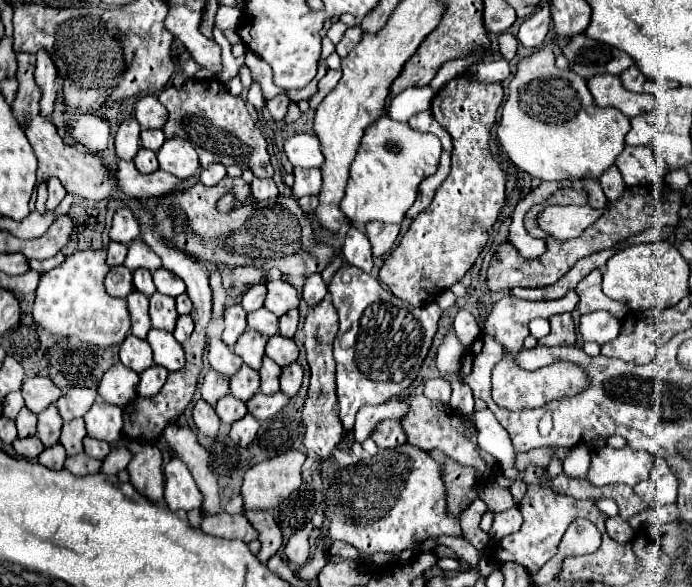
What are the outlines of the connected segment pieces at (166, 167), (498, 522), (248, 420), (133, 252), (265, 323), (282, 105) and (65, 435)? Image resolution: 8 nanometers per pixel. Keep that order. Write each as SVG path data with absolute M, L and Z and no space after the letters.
M179 137L167 139L163 147L157 151L157 159L159 159L159 169L179 179L189 179L199 171L197 151L193 149L191 143Z
M517 507L497 513L493 519L493 527L489 531L489 541L499 543L503 537L517 533L521 529L521 523L523 523L523 519L521 519L521 513Z
M247 415L247 417L243 417L243 421L235 421L235 425L231 425L229 437L237 445L247 447L257 437L257 431L259 431L259 421L253 415Z
M137 239L135 243L129 245L129 253L127 253L127 259L123 263L127 269L131 271L137 271L137 269L149 269L151 273L157 271L161 267L161 261L159 257L151 251L149 245L145 245L141 239Z
M257 309L257 311L249 313L247 321L249 321L249 327L251 329L259 331L265 337L273 337L279 331L279 325L277 325L279 319L269 309Z
M277 95L277 97L273 97L271 101L267 101L267 111L271 113L271 117L273 117L275 121L283 121L289 103L291 103L291 101L289 101L287 95Z
M75 419L63 425L61 431L61 445L65 447L67 455L77 455L83 451L83 439L85 439L87 431L85 431L85 421L83 419Z

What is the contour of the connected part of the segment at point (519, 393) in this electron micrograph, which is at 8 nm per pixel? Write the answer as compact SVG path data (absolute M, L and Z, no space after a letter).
M507 357L505 361L501 361L494 367L491 383L492 398L495 403L499 403L503 409L521 411L521 409L541 407L551 399L575 395L577 391L587 387L587 375L583 373L583 369L577 369L577 365L567 365L567 363L549 365L537 371L523 371L511 361L511 357Z

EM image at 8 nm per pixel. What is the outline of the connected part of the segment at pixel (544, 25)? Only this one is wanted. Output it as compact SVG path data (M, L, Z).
M550 5L542 7L533 13L531 17L527 17L523 21L523 25L519 27L519 35L517 39L525 45L525 47L541 47L539 37L547 35L547 29L550 29L551 23Z

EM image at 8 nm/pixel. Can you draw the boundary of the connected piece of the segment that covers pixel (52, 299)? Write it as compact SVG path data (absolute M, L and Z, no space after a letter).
M105 249L75 251L71 257L65 257L59 267L41 275L33 303L33 321L53 335L77 337L97 347L121 345L131 329L131 321L125 299L107 295L103 285L107 273L109 267L105 265Z

